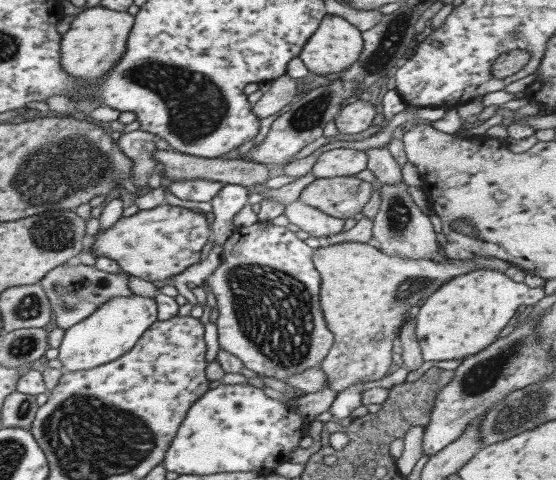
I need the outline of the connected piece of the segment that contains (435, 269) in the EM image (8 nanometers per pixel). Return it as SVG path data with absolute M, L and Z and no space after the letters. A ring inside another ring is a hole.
M344 241L323 246L313 250L311 257L313 268L319 275L319 304L326 322L326 329L332 333L333 343L326 356L318 364L318 368L326 375L326 388L340 392L354 383L377 381L389 373L392 354L391 346L397 343L402 324L408 318L412 306L426 301L434 291L440 289L448 280L472 270L486 269L498 273L511 266L498 258L474 258L474 260L448 260L448 264L434 264L430 259L404 259L382 254L380 250L354 241Z

